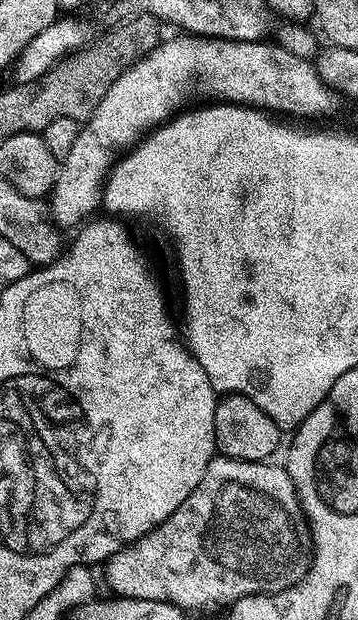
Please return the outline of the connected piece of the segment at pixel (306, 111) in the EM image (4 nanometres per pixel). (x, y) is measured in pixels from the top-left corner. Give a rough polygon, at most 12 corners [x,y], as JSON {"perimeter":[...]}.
{"perimeter":[[162,40],[111,83],[51,190],[58,226],[174,116],[185,84],[289,119],[333,117],[316,64],[268,40]]}

